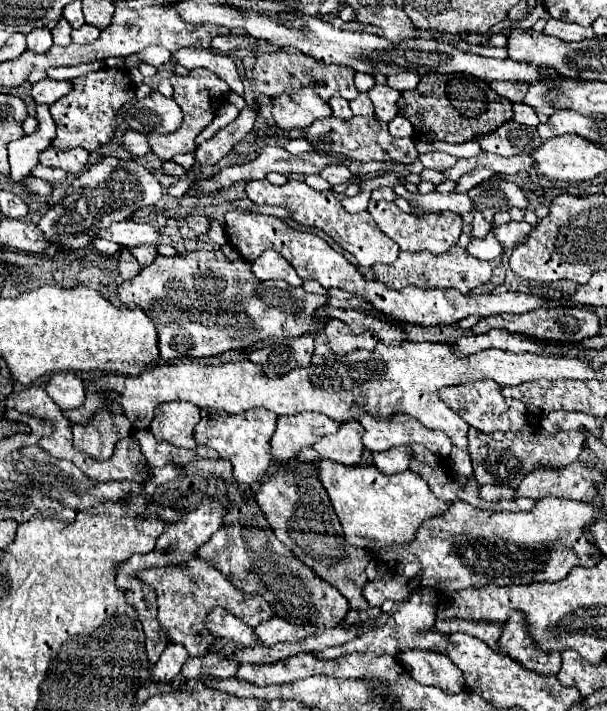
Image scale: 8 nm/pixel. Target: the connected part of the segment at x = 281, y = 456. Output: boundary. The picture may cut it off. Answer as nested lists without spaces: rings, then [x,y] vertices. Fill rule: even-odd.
[[[301,412],[293,416],[279,416],[277,430],[271,438],[271,456],[275,462],[291,460],[297,456],[299,448],[313,446],[327,434],[339,430],[339,422],[325,414]]]

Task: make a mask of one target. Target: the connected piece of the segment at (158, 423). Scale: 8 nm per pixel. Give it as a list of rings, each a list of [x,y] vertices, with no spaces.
[[[165,402],[159,404],[159,408],[155,410],[149,430],[155,434],[157,440],[167,440],[183,448],[197,448],[193,430],[199,420],[201,420],[199,406],[193,406],[191,412],[185,404]]]

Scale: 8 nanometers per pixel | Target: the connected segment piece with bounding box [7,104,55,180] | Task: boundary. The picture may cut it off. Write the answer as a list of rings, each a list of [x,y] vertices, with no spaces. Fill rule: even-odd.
[[[43,104],[37,108],[37,122],[39,130],[8,144],[8,159],[15,180],[21,180],[21,176],[27,176],[37,166],[39,152],[45,150],[55,136],[55,122],[51,118],[49,105]]]

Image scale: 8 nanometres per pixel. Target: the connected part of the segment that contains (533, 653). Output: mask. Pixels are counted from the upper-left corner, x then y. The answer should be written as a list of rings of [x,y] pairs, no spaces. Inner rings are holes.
[[[517,610],[511,612],[509,620],[505,622],[499,644],[501,644],[499,648],[503,650],[503,654],[511,656],[513,660],[523,664],[531,672],[547,676],[547,674],[557,674],[561,668],[559,652],[549,654],[549,652],[537,650],[537,646],[533,646],[531,634],[529,634],[529,624],[527,624],[523,612],[517,612]]]

